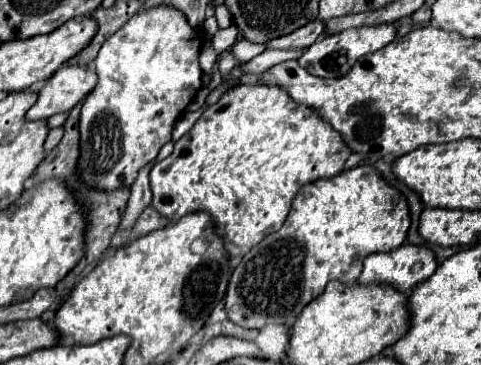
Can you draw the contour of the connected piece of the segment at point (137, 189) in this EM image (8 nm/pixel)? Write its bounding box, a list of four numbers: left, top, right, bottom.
[118,164,152,230]

